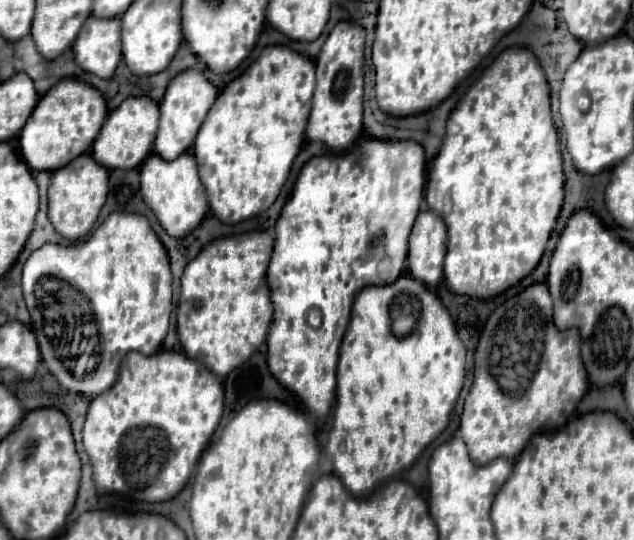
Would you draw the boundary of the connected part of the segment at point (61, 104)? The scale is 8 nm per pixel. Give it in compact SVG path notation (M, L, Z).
M62 79L54 85L36 105L28 123L20 133L22 157L32 171L56 171L82 155L92 145L92 139L100 133L108 115L104 97L90 85L78 79Z

